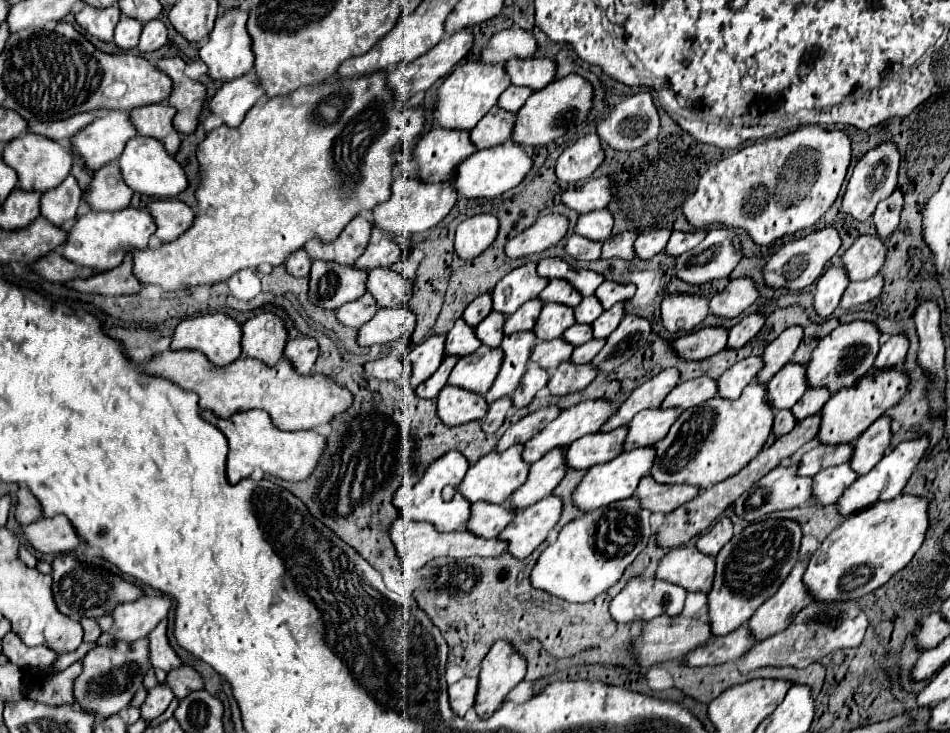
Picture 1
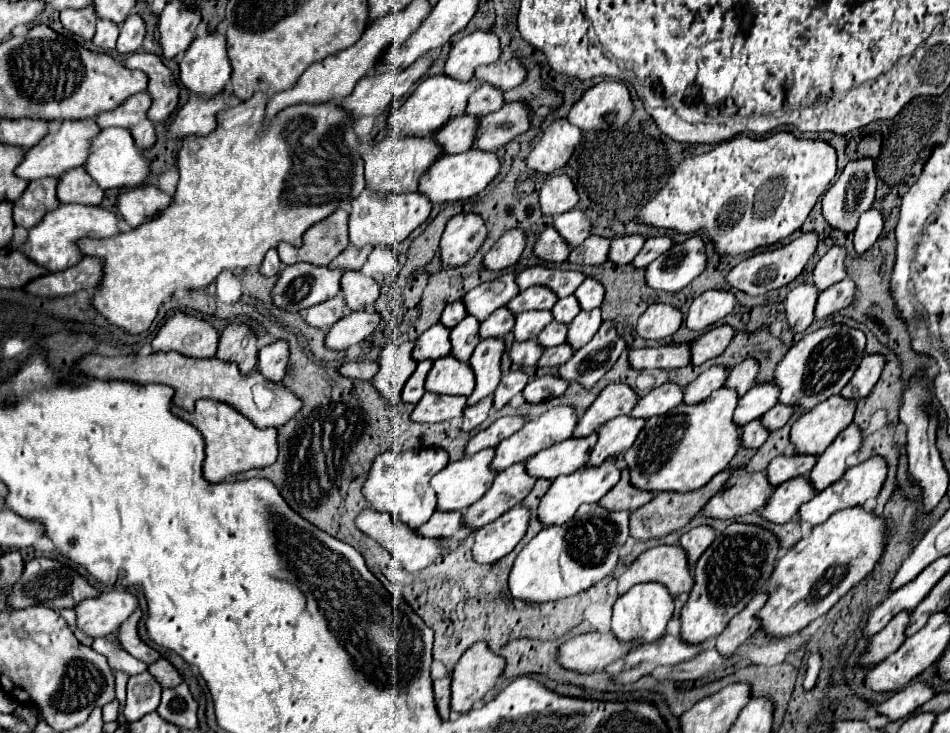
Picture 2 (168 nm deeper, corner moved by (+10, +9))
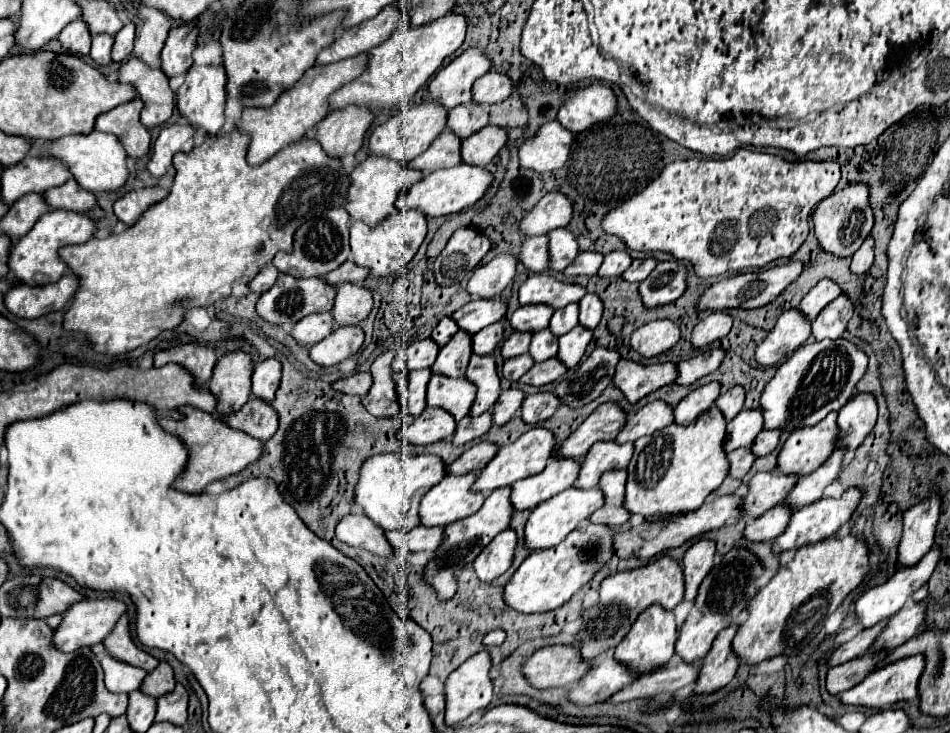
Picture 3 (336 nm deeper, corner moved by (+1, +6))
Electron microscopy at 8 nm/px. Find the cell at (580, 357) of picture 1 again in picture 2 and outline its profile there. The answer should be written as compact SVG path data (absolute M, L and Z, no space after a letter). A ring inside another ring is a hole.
M562 344L562 346L552 346L552 348L546 348L540 356L540 360L536 362L538 368L558 368L562 366L570 356L574 354L574 350L568 346L568 344Z

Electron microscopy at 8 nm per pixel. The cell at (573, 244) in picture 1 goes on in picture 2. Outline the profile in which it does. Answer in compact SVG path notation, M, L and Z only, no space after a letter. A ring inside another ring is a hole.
M550 226L544 228L532 248L532 254L544 262L564 262L570 254L570 246L564 244L560 234Z

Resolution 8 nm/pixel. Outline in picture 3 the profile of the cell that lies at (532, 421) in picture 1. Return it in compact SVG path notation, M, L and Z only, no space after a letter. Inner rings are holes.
M479 441L477 445L469 447L453 465L449 465L449 473L453 475L463 475L463 473L469 473L469 471L481 471L481 467L485 467L493 457L495 453L499 451L499 445L497 443L491 443L491 441Z

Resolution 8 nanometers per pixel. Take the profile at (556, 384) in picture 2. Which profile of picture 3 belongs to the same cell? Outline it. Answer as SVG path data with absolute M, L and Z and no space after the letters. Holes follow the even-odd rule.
M555 393L527 395L523 401L523 421L537 425L537 423L549 419L557 411L559 403L561 403L561 399Z

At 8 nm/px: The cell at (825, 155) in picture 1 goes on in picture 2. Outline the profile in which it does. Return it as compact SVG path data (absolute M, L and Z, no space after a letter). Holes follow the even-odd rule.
M778 132L762 140L738 136L730 142L718 144L706 154L684 158L672 172L668 184L652 200L648 200L640 212L636 212L634 222L676 230L686 236L706 234L714 252L720 256L748 254L758 248L772 246L796 232L834 176L836 150L824 140L798 140L790 132Z

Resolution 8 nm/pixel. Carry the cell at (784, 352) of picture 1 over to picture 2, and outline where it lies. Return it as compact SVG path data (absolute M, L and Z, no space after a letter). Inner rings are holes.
M748 358L744 360L742 364L734 366L728 374L728 380L726 380L726 388L732 388L738 392L738 398L744 396L752 386L754 386L754 380L756 380L756 374L758 374L758 362Z

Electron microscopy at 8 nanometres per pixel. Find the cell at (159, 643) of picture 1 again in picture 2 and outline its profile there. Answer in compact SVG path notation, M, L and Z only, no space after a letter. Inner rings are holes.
M138 608L138 610L132 612L132 616L120 626L120 630L118 630L118 642L120 642L120 646L122 646L128 654L132 654L134 658L138 658L138 660L142 660L142 662L146 662L146 664L152 664L152 662L156 662L156 660L160 658L160 654L158 654L154 648L150 648L148 644L144 644L144 642L140 640L140 636L138 636L138 620L140 620L140 616L142 616L142 610Z

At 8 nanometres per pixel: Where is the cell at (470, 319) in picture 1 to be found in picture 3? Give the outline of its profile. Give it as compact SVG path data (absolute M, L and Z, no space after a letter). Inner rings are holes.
M445 317L445 319L441 319L441 323L433 329L433 335L431 335L431 337L437 341L439 347L443 347L443 345L449 343L449 339L451 339L457 331L459 331L459 327L457 327L457 323L453 321L453 317Z

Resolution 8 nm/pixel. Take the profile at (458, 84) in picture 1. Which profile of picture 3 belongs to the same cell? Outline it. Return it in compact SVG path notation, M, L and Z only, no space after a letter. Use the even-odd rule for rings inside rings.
M427 99L419 105L413 105L409 109L399 111L397 115L393 115L389 121L385 121L383 125L379 125L371 137L369 137L369 153L373 155L385 155L389 159L397 159L399 163L409 163L413 161L417 155L421 155L431 143L433 139L441 133L441 129L447 125L447 109L437 103L435 99Z

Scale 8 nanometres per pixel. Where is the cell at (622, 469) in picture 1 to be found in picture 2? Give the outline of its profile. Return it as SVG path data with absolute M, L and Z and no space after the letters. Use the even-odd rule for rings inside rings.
M606 460L602 466L598 468L580 468L576 470L574 474L568 474L568 476L560 476L556 478L546 496L540 500L540 506L538 506L538 520L542 522L542 526L552 526L552 524L564 524L566 520L572 520L572 516L576 514L576 510L582 506L582 504L592 504L592 502L598 502L610 488L612 484L616 484L620 480L620 470L616 468L616 460Z

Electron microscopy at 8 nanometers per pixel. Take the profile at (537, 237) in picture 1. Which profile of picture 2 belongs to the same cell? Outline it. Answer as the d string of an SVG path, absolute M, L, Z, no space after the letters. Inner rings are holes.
M508 230L484 256L482 268L486 270L506 270L520 258L526 244L526 236L522 230Z

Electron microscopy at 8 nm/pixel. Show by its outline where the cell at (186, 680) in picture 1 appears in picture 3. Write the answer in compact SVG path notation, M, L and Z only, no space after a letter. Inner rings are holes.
M161 661L157 665L157 669L153 673L149 673L145 677L145 683L141 685L141 691L145 691L147 695L153 695L153 697L161 697L173 689L175 689L175 675L173 675L171 665L165 661Z

